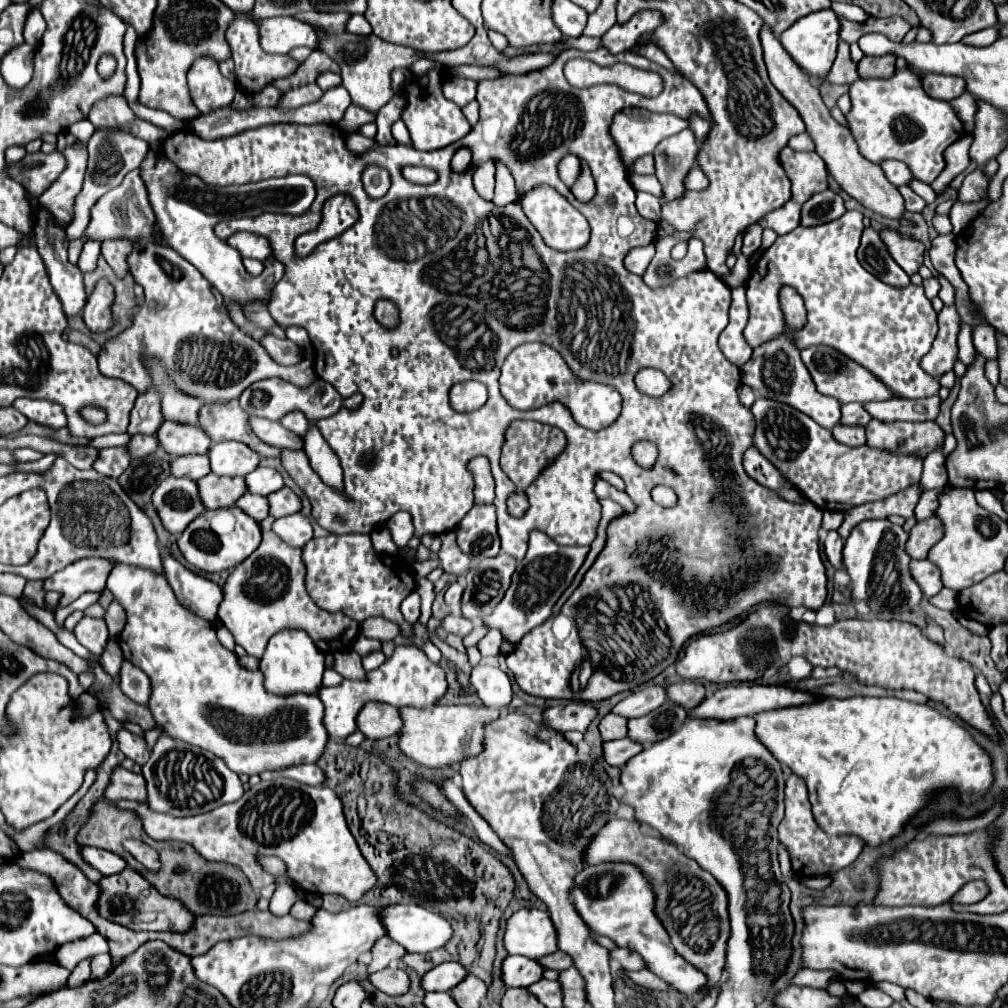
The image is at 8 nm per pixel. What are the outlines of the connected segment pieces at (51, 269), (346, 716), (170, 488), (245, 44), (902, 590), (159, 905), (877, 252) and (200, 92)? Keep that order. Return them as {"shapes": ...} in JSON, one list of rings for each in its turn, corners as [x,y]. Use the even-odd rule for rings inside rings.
{"shapes":[[[[43,208],[39,210],[37,214],[37,220],[35,220],[35,226],[33,226],[33,232],[35,232],[35,242],[37,242],[37,250],[47,266],[47,272],[49,272],[49,278],[51,278],[51,286],[55,290],[55,294],[59,296],[61,300],[61,306],[63,306],[63,312],[67,318],[73,318],[73,316],[79,316],[87,304],[87,294],[85,294],[85,286],[83,286],[83,276],[79,272],[77,266],[69,264],[67,260],[67,236],[65,236],[65,230],[55,226],[55,222],[51,222],[51,214],[43,212]]],[[[413,644],[397,646],[393,656],[383,666],[367,672],[365,680],[343,680],[339,686],[319,690],[319,698],[325,704],[323,722],[331,738],[345,740],[349,734],[357,730],[357,714],[367,702],[383,702],[397,708],[427,708],[437,704],[445,696],[447,686],[449,684],[445,670],[437,662],[431,662],[421,648]]],[[[169,476],[159,484],[153,494],[153,506],[157,508],[163,526],[173,534],[181,534],[207,510],[201,502],[197,482],[175,476]]],[[[235,18],[225,32],[225,38],[231,46],[231,58],[235,62],[235,80],[237,80],[237,88],[245,94],[257,94],[261,92],[265,86],[269,86],[271,82],[275,82],[277,78],[287,78],[289,74],[293,74],[299,66],[299,62],[295,58],[291,58],[289,54],[267,54],[261,44],[259,44],[259,24],[255,20],[249,18]]],[[[865,520],[855,526],[843,548],[843,566],[851,578],[851,596],[855,600],[863,600],[873,610],[895,610],[895,614],[911,612],[919,606],[923,592],[909,572],[911,556],[905,552],[907,538],[909,534],[889,520]]],[[[125,868],[123,872],[119,872],[115,876],[105,876],[99,882],[99,886],[101,886],[99,914],[103,914],[111,922],[123,924],[133,930],[153,930],[153,932],[161,932],[161,930],[169,930],[169,928],[171,928],[171,932],[187,932],[187,930],[191,930],[191,926],[195,922],[195,914],[191,914],[183,906],[181,900],[161,896],[157,892],[157,888],[153,888],[133,868]]],[[[865,228],[861,236],[861,246],[857,250],[857,258],[861,266],[877,276],[881,282],[887,282],[891,286],[903,288],[909,284],[909,276],[901,270],[901,266],[891,258],[887,252],[887,246],[879,238],[879,234],[873,228]]],[[[199,56],[187,72],[187,84],[193,104],[201,114],[229,106],[235,96],[235,84],[219,72],[219,66],[209,56]]]]}

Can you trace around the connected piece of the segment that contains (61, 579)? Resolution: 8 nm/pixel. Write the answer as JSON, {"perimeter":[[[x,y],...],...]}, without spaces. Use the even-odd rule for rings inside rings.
{"perimeter":[[[83,558],[75,564],[69,564],[59,572],[57,576],[51,576],[45,580],[45,590],[61,592],[61,606],[71,604],[81,594],[95,588],[105,588],[107,576],[111,568],[115,566],[115,560],[107,558]]]}

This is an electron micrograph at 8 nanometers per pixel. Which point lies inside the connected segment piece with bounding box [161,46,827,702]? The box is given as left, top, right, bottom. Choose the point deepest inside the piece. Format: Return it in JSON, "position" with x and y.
{"position":[448,269]}

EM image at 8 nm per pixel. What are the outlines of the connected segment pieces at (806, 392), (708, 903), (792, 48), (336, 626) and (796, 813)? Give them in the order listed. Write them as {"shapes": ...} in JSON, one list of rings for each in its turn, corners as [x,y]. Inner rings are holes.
{"shapes":[[[[771,340],[771,344],[763,344],[763,348],[755,348],[751,360],[743,366],[743,384],[753,388],[763,398],[783,402],[807,416],[811,416],[817,424],[831,430],[841,416],[841,404],[835,398],[823,396],[815,390],[811,374],[807,372],[805,364],[801,362],[799,350],[791,348],[787,340]]],[[[611,818],[591,842],[587,850],[587,864],[599,862],[631,862],[645,872],[653,882],[657,900],[655,912],[667,928],[675,950],[697,968],[703,968],[711,976],[711,986],[721,978],[725,964],[725,950],[729,940],[729,914],[725,888],[695,860],[683,856],[683,852],[665,838],[645,834],[637,820]]],[[[819,10],[815,14],[807,14],[805,18],[797,20],[791,28],[787,28],[781,34],[781,44],[783,48],[791,54],[791,58],[809,74],[823,78],[829,70],[831,64],[835,60],[835,52],[837,52],[837,40],[839,40],[839,18],[835,16],[835,12],[831,10]]],[[[271,516],[261,522],[261,546],[229,574],[223,586],[223,602],[219,604],[219,620],[233,634],[235,644],[243,646],[247,654],[257,658],[263,656],[265,644],[275,632],[291,626],[307,630],[321,652],[349,648],[359,634],[359,622],[341,612],[325,612],[309,598],[305,590],[305,564],[301,548],[293,548],[275,536],[271,522]]],[[[795,774],[787,778],[785,786],[785,818],[779,824],[779,840],[787,846],[791,854],[793,872],[799,878],[815,876],[815,874],[833,874],[845,866],[849,866],[863,850],[863,842],[855,836],[827,836],[813,820],[811,804],[807,798],[807,788],[803,780]]]]}

